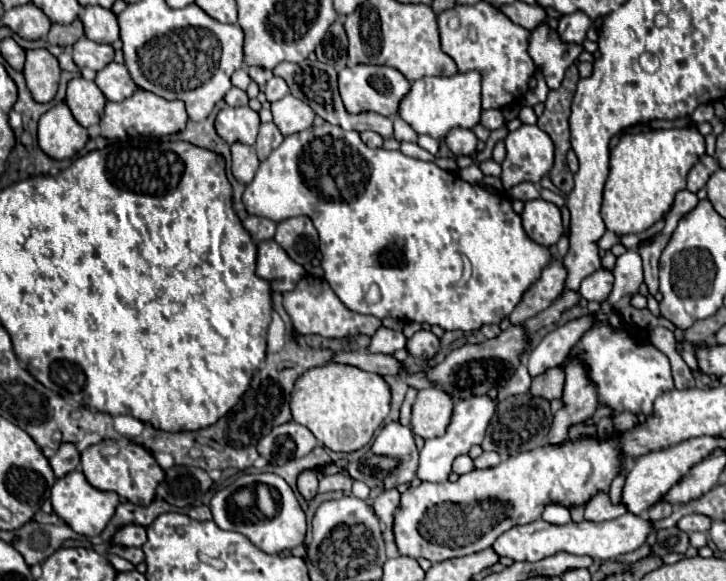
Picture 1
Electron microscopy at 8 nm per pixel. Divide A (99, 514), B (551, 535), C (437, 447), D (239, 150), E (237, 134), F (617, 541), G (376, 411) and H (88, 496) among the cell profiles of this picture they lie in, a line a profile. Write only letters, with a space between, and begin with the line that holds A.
A H
B F
C
D
E
G

